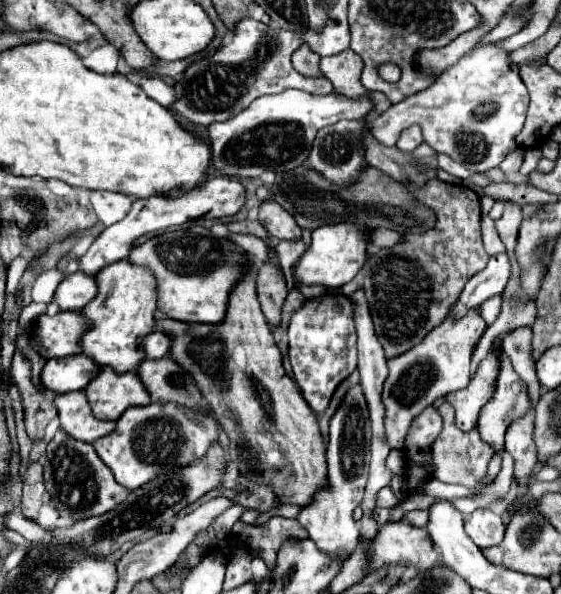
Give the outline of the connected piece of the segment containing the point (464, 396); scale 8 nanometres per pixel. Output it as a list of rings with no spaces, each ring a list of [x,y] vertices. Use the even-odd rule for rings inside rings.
[[[492,345],[486,359],[480,361],[476,373],[472,375],[466,389],[454,391],[446,395],[446,401],[452,403],[456,411],[456,425],[462,431],[472,431],[478,423],[482,407],[492,399],[496,389],[496,379],[500,373],[500,361],[496,353],[496,345]]]

